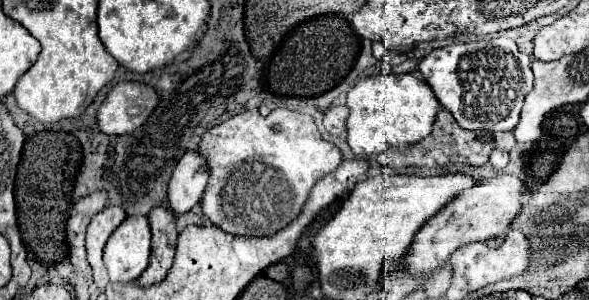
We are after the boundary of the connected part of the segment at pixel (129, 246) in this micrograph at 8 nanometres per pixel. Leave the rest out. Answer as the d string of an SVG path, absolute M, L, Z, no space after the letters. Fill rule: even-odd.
M125 219L109 237L103 261L111 281L135 281L149 265L151 229L147 219Z

